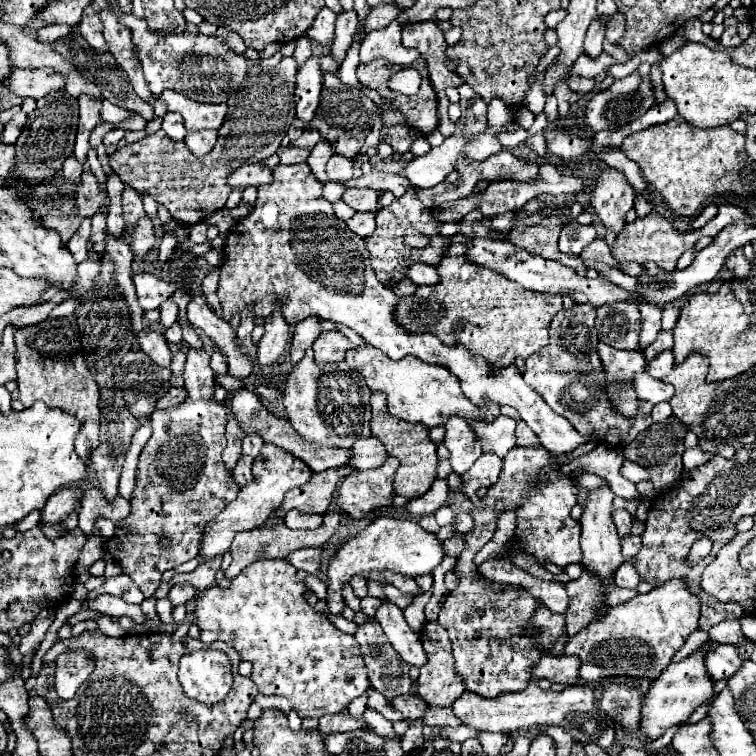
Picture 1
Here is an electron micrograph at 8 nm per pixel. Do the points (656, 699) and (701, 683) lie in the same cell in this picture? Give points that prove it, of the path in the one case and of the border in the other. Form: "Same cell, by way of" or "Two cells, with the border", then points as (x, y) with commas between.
Same cell, by way of (679, 692)

